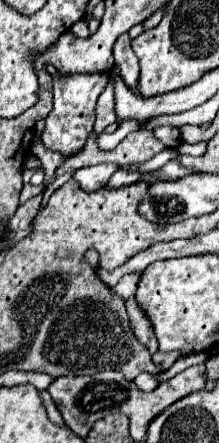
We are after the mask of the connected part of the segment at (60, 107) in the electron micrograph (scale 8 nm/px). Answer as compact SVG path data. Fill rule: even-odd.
M50 70L52 88L54 88L54 110L46 118L46 128L42 132L42 142L50 150L56 152L72 152L86 144L94 120L96 120L96 100L108 84L108 72L92 72L92 74L60 74Z

